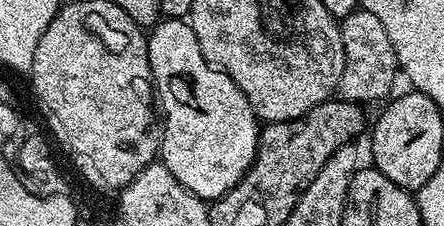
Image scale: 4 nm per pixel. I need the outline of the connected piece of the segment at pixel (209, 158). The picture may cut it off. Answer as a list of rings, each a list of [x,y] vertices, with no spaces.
[[[159,19],[149,29],[146,49],[156,96],[161,111],[166,111],[166,121],[160,124],[161,163],[172,170],[180,186],[202,200],[216,201],[252,166],[260,121],[240,86],[206,61],[186,20]]]

